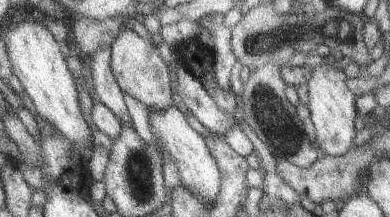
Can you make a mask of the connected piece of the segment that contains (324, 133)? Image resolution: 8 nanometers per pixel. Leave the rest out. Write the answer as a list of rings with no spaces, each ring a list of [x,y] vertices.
[[[327,64],[315,66],[311,77],[307,82],[308,97],[307,109],[314,127],[314,143],[320,155],[340,157],[352,148],[352,139],[356,134],[354,130],[354,118],[356,109],[354,101],[356,97],[346,85],[344,72],[332,68]]]

